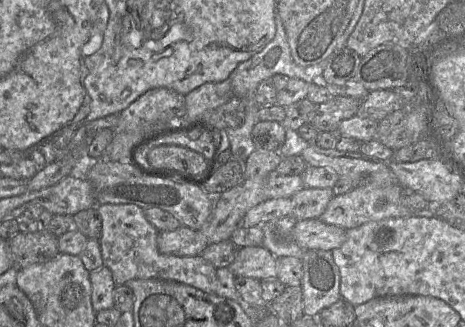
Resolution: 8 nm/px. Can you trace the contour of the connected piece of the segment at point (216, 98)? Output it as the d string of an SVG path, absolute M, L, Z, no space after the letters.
M229 78L221 82L204 83L184 96L185 115L183 115L183 123L202 119L203 114L223 105L232 96Z

